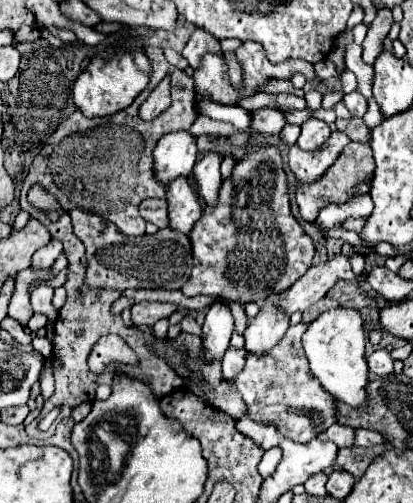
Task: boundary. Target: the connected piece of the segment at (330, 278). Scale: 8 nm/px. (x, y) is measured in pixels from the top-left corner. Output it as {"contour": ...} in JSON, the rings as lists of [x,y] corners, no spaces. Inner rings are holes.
{"contour":[[[336,255],[326,263],[312,265],[282,297],[282,307],[288,315],[294,311],[306,311],[318,299],[322,299],[338,281],[354,281],[350,267],[350,255]]]}

